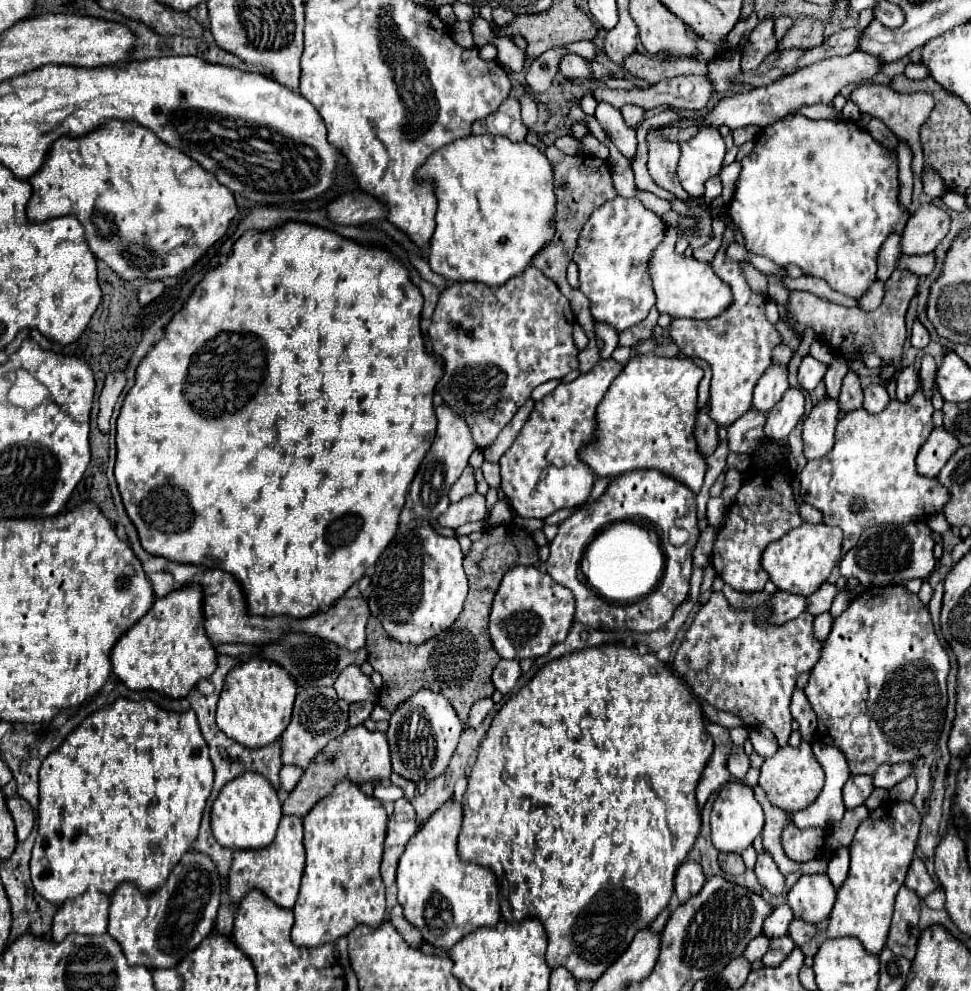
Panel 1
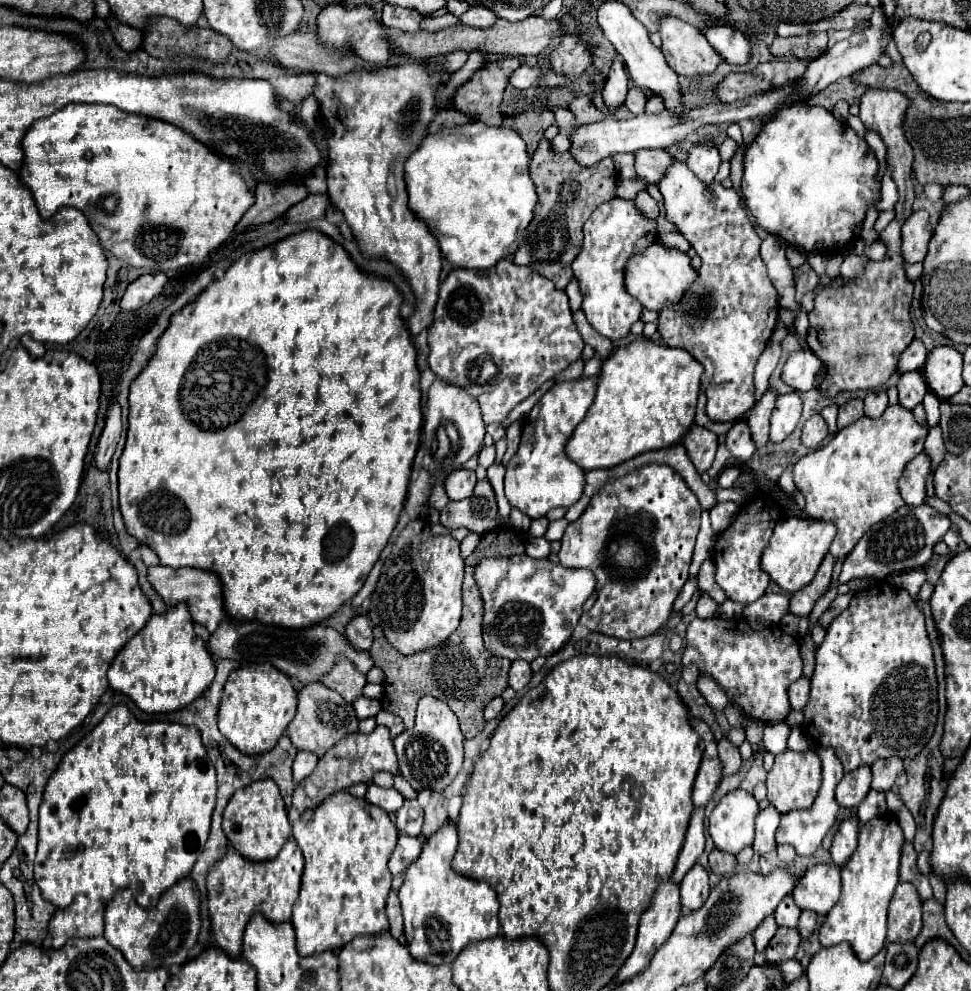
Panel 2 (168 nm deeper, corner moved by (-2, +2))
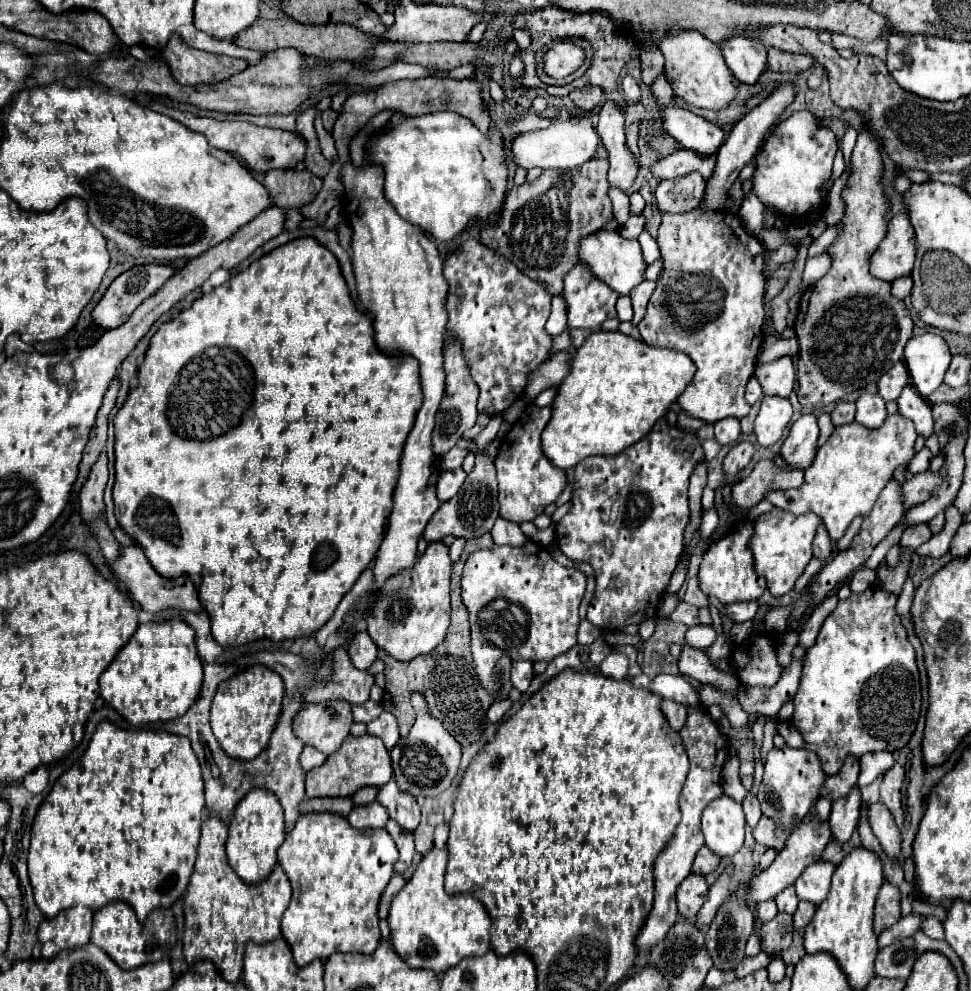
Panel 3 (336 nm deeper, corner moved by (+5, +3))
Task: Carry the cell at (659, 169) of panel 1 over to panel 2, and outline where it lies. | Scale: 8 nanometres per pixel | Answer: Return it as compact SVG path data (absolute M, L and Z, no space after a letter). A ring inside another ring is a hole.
M681 160L671 164L671 170L659 182L659 190L665 202L665 214L671 224L677 226L695 252L701 256L701 268L697 280L691 284L687 294L677 306L665 306L659 310L657 332L667 346L687 348L705 368L701 378L701 388L707 396L705 414L713 422L733 422L741 414L745 414L755 402L755 386L753 386L753 370L763 346L773 334L779 316L779 296L775 286L771 284L765 264L759 256L761 238L755 232L755 224L747 214L747 208L741 204L739 192L733 188L723 188L719 182L703 184ZM709 190L711 198L703 192Z

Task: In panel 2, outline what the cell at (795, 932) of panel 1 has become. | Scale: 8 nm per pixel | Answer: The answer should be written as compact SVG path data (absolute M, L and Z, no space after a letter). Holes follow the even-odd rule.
M803 910L803 912L801 912L799 926L797 926L801 938L809 938L809 936L813 934L813 930L815 930L815 922L817 922L817 914L815 914L815 912L811 912L811 910Z

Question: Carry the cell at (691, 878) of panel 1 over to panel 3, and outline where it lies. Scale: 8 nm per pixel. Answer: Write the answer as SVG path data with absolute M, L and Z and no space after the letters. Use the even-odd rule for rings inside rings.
M690 873L678 893L676 893L676 901L678 901L678 913L686 919L694 919L696 913L700 911L702 903L706 901L706 893L708 893L708 883L704 881L704 877L700 877L698 873Z

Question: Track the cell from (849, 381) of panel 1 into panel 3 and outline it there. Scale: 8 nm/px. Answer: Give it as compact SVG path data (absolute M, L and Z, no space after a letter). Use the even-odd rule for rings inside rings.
M838 403L832 411L832 423L836 427L840 425L846 425L846 423L852 423L854 421L854 415L856 415L856 405L854 403Z

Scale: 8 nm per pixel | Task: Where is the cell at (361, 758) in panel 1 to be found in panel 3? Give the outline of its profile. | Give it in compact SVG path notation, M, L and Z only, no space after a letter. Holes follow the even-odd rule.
M374 735L344 739L342 747L324 761L324 765L306 773L306 797L348 797L354 795L360 787L382 787L392 779L392 761L390 753L384 747L384 741Z

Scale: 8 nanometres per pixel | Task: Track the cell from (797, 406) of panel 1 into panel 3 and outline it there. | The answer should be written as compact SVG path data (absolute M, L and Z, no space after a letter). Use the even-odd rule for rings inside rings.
M764 397L758 417L754 421L754 433L762 447L774 445L792 419L792 405L786 397Z

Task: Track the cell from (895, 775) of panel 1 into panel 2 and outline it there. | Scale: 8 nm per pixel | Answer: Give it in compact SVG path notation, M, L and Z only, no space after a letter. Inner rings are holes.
M883 758L871 764L871 772L873 772L873 780L871 780L871 788L887 792L895 786L897 776L903 772L903 760L899 758Z

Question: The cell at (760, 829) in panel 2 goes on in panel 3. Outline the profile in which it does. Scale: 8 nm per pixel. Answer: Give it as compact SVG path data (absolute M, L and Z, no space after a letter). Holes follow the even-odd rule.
M748 793L748 795L746 795L746 799L742 801L742 807L744 807L744 815L746 815L746 823L748 823L748 827L750 827L750 829L754 829L754 827L758 825L760 817L762 817L758 799L756 799L752 793Z

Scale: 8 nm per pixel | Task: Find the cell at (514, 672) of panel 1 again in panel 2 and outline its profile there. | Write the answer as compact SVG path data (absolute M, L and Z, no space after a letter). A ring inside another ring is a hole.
M515 660L511 664L511 670L509 670L509 686L515 688L515 690L521 690L529 684L531 680L531 666L529 662L523 662L523 660Z

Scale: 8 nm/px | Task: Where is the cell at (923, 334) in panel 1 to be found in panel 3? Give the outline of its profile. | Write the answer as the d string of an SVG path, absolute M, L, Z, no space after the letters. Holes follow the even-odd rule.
M896 361L896 365L892 365L878 381L878 393L884 397L884 401L896 401L906 383L908 371L904 369L904 361Z

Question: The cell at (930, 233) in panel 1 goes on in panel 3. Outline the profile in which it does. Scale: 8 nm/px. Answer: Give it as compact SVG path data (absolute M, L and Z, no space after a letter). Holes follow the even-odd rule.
M898 213L888 223L888 233L870 261L870 273L882 281L894 281L896 277L910 275L914 257L916 257L916 241L910 217L906 213Z

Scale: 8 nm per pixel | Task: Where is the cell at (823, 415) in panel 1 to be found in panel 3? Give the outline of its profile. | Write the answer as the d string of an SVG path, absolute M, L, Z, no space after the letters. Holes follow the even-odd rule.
M812 413L802 415L790 427L790 433L780 449L780 455L796 469L806 469L816 455L818 435L820 435L820 429L818 429L816 415L812 415Z

